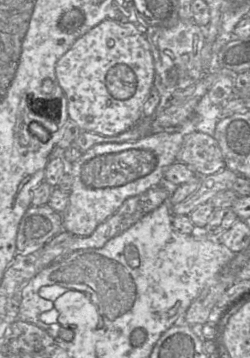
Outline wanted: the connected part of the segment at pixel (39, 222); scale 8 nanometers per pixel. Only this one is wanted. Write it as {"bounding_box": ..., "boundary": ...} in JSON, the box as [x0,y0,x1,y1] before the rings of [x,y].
{"bounding_box":[17,205,63,253],"boundary":[[[31,205],[23,215],[17,233],[18,253],[40,251],[63,230],[62,213],[49,205]]]}

